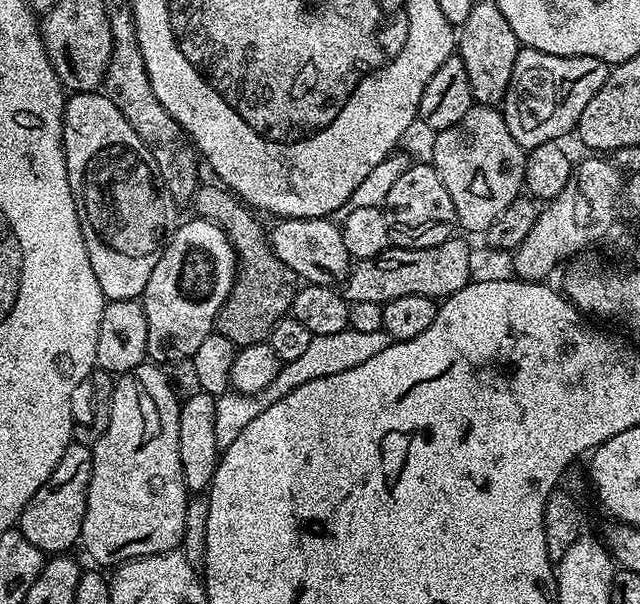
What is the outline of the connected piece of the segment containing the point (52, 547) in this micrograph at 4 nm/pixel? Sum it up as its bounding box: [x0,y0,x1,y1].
[19,443,92,555]

